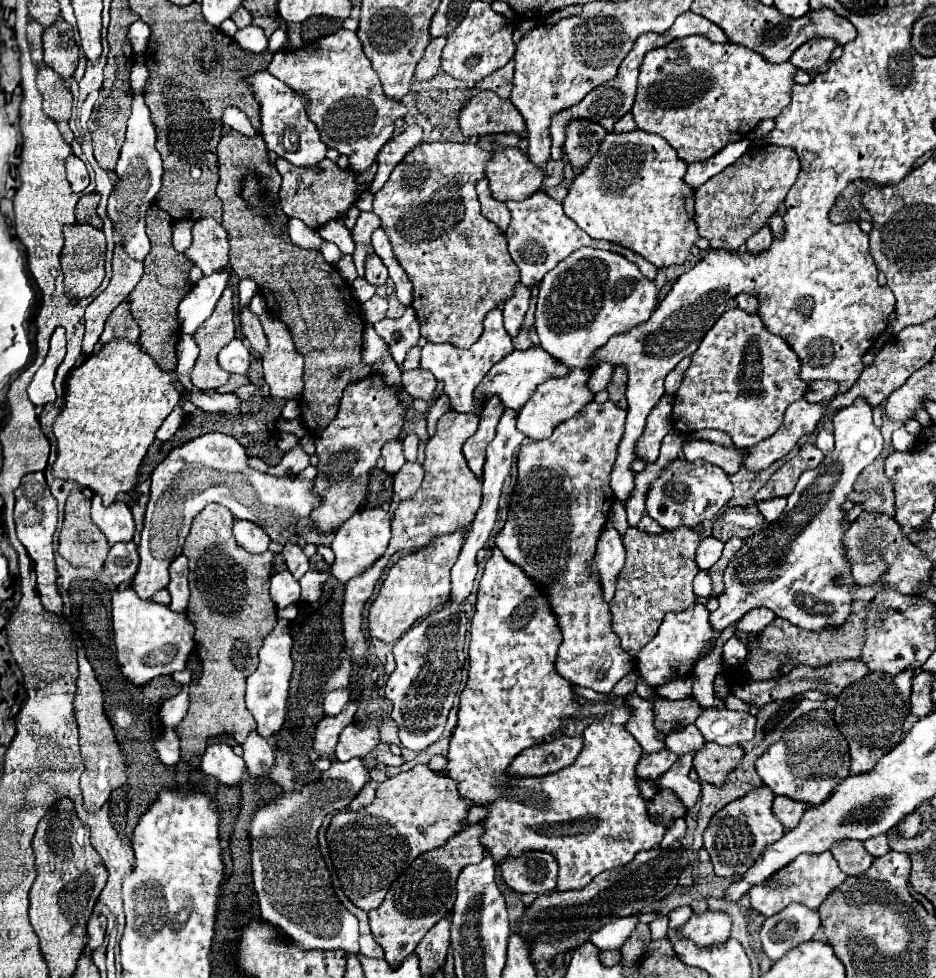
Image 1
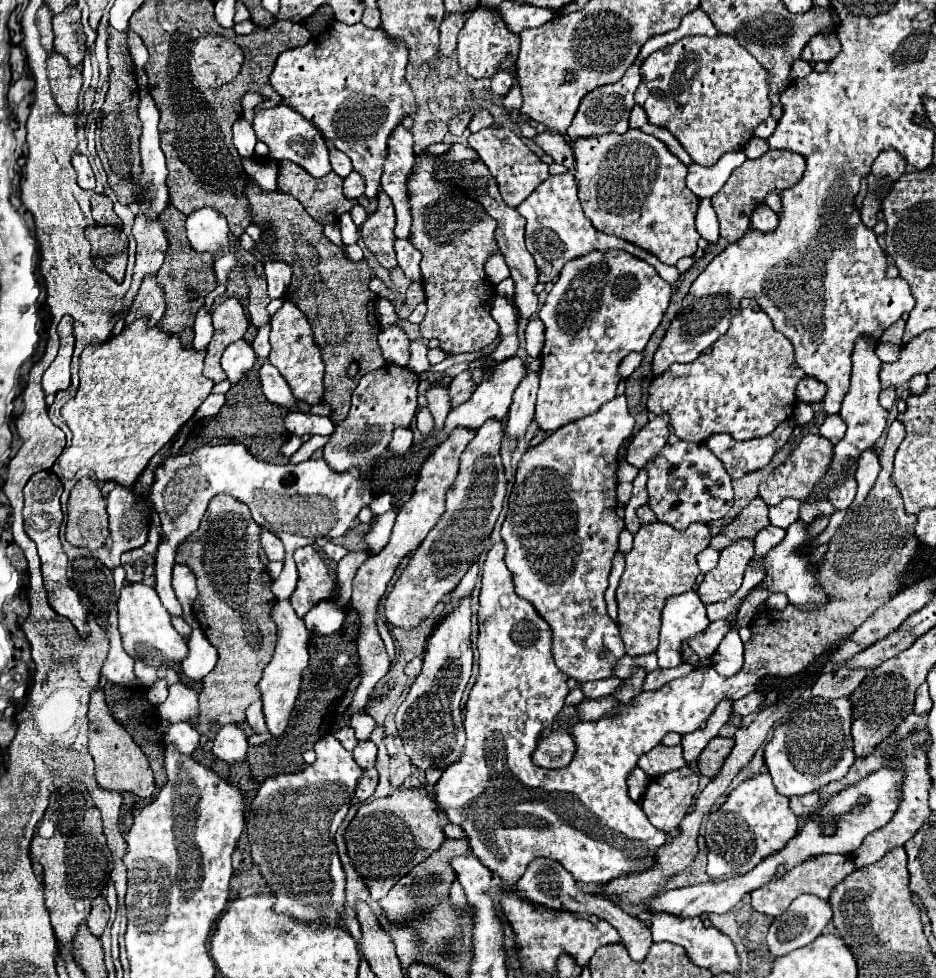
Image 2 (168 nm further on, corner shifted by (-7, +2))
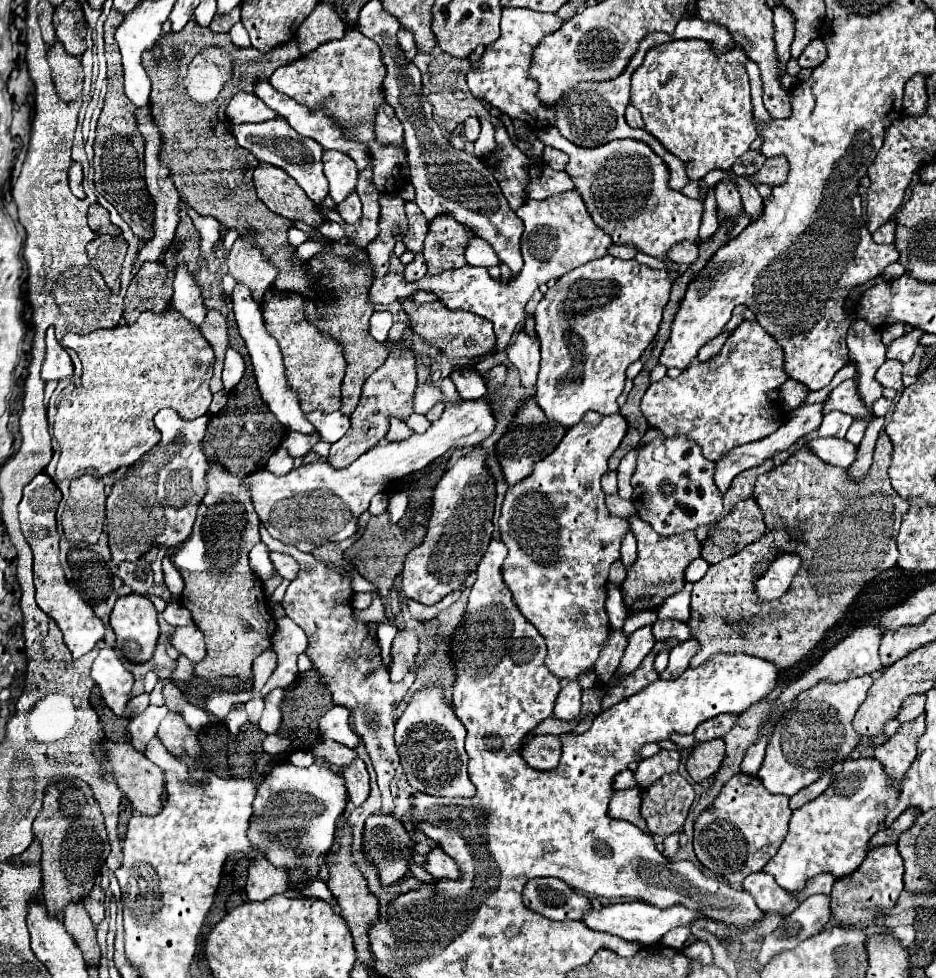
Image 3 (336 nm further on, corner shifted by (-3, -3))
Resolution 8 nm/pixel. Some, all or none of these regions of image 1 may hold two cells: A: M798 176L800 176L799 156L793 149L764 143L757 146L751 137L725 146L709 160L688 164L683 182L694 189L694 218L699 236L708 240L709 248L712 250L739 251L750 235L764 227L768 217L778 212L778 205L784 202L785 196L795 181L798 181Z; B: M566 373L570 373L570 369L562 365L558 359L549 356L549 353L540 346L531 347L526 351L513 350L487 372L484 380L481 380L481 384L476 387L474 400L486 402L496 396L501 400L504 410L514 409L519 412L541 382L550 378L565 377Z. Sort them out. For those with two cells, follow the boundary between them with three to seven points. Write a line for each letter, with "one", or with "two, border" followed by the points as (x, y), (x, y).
A: two, border (753, 142), (732, 164), (694, 190)
B: one

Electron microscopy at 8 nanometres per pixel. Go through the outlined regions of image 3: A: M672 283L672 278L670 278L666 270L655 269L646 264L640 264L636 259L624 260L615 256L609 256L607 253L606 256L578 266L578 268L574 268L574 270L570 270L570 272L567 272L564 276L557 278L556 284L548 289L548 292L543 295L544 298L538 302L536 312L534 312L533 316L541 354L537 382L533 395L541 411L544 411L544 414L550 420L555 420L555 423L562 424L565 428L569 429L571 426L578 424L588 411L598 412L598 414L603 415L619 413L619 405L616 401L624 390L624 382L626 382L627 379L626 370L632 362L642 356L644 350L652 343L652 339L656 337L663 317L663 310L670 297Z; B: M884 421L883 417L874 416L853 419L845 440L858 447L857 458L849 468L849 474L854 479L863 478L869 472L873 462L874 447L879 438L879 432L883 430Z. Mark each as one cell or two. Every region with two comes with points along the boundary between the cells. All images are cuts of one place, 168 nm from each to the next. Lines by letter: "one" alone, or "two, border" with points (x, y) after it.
A: one
B: two, border (871, 416), (864, 431), (858, 446)

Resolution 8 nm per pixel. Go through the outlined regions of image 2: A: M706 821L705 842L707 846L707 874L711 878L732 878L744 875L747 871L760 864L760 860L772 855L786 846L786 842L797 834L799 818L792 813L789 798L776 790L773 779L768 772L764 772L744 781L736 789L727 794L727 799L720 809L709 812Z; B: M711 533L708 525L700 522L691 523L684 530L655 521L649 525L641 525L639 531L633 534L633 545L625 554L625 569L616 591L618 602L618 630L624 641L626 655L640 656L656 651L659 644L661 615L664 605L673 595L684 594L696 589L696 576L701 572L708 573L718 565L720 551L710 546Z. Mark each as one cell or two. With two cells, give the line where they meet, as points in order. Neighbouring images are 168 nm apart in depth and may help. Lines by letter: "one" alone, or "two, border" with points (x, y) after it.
A: one
B: two, border (708, 547), (696, 557), (700, 571)

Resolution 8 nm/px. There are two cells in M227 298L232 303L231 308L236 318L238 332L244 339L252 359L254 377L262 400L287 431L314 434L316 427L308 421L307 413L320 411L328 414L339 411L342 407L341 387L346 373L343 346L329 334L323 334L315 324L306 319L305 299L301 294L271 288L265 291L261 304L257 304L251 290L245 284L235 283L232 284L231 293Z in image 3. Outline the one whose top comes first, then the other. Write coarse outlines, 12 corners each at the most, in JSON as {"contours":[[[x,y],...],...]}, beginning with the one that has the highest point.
{"contours":[[[245,284],[227,296],[258,391],[287,431],[311,435],[278,341]],[[301,294],[260,308],[303,412],[342,407],[343,346],[306,319]]]}

